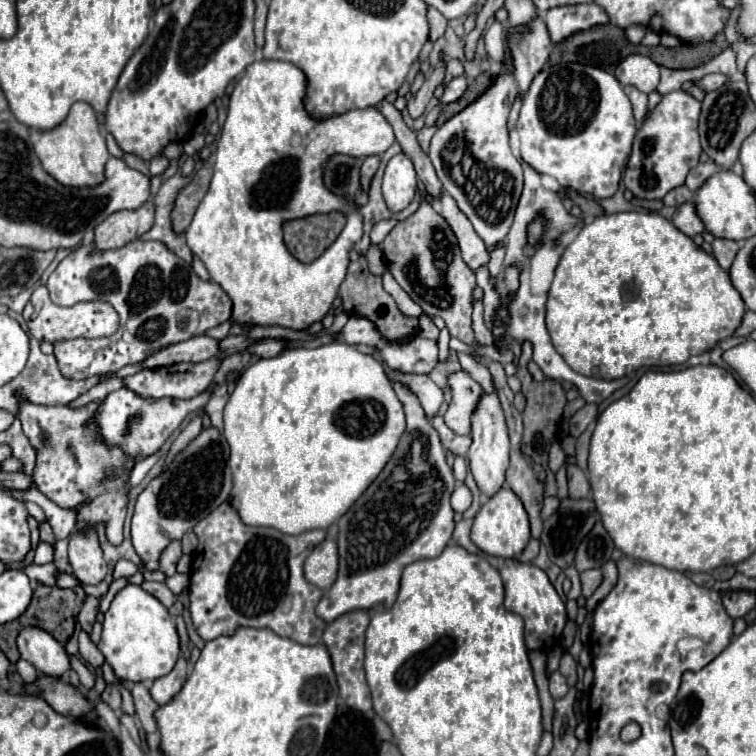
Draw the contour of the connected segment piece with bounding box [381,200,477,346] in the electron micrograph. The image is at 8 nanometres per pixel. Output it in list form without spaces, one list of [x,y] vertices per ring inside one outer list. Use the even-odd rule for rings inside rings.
[[[421,200],[419,210],[413,216],[409,216],[409,220],[399,222],[387,234],[387,238],[381,242],[381,250],[387,268],[397,280],[397,284],[427,314],[441,316],[451,336],[459,338],[469,346],[477,346],[471,326],[475,274],[469,272],[469,266],[461,260],[461,252],[457,248],[457,238],[453,236],[453,230],[427,200]]]

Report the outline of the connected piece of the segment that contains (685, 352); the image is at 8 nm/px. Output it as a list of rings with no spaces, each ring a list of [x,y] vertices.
[[[630,211],[619,212],[619,214],[603,214],[591,222],[587,222],[577,238],[565,248],[559,266],[555,270],[555,278],[553,284],[549,288],[549,298],[547,298],[547,328],[553,340],[553,346],[557,348],[557,352],[561,352],[563,360],[579,374],[583,376],[593,376],[597,378],[597,372],[603,380],[615,380],[615,378],[623,378],[625,374],[641,368],[641,366],[673,366],[673,364],[683,364],[687,362],[691,356],[699,356],[703,352],[711,352],[715,348],[715,344],[719,344],[721,340],[733,336],[733,332],[741,326],[745,314],[745,304],[741,300],[741,294],[737,292],[737,288],[731,282],[731,276],[717,264],[717,260],[707,254],[701,246],[697,246],[693,242],[693,238],[685,236],[679,228],[675,228],[669,220],[665,220],[663,216],[659,216],[657,212],[647,211]]]

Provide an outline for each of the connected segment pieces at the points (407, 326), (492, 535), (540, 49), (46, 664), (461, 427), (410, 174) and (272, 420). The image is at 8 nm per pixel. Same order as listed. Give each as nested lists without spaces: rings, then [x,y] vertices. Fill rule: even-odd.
[[[359,256],[357,262],[351,262],[349,264],[349,270],[347,270],[347,276],[343,280],[343,284],[339,286],[339,296],[343,300],[343,308],[347,314],[351,316],[363,316],[367,320],[371,320],[377,330],[387,338],[387,340],[401,340],[401,338],[407,338],[407,336],[415,336],[419,332],[419,326],[417,326],[417,318],[407,318],[399,312],[395,300],[383,290],[381,286],[381,278],[377,276],[371,276],[369,270],[367,270],[367,260],[365,256]]]
[[[501,488],[495,496],[491,496],[481,506],[481,510],[477,512],[477,516],[473,520],[471,540],[485,554],[491,554],[497,558],[519,558],[521,556],[527,542],[531,540],[531,530],[529,530],[527,512],[525,512],[521,500],[511,492],[511,488]]]
[[[533,20],[531,30],[525,34],[509,36],[509,48],[513,54],[515,80],[521,94],[519,98],[523,98],[529,90],[531,80],[549,64],[553,42],[549,40],[543,20]]]
[[[23,628],[17,636],[17,646],[21,658],[31,662],[41,676],[59,678],[71,668],[65,648],[49,632],[41,632],[41,628]]]
[[[465,370],[449,374],[447,382],[451,388],[451,402],[443,416],[445,424],[457,434],[469,434],[471,432],[471,414],[475,412],[485,390]]]
[[[403,152],[387,162],[383,174],[383,198],[391,212],[405,210],[417,192],[417,174],[413,162]]]
[[[333,340],[319,348],[291,348],[291,350],[285,350],[281,356],[261,358],[245,368],[245,372],[241,374],[241,378],[225,406],[223,434],[231,448],[229,468],[233,474],[231,506],[237,510],[241,520],[249,526],[269,526],[269,528],[277,528],[279,532],[285,532],[285,534],[301,534],[301,532],[315,530],[315,528],[327,530],[333,522],[337,522],[353,506],[353,502],[361,496],[361,492],[365,492],[365,488],[377,478],[377,474],[387,464],[393,450],[397,448],[397,440],[401,438],[401,432],[405,432],[403,406],[397,400],[389,378],[385,376],[383,364],[375,356],[361,352],[359,348],[349,346],[345,342]]]

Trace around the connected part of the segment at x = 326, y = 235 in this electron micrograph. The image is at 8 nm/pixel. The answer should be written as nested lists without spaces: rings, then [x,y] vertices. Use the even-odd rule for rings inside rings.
[[[339,212],[287,222],[283,226],[285,246],[299,262],[313,262],[337,240],[343,226],[345,216]]]

